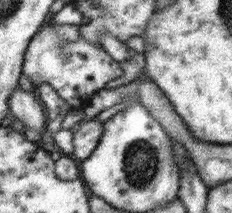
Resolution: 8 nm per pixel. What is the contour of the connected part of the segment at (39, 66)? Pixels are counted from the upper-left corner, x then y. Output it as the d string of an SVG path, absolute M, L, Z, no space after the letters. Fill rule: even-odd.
M50 18L29 42L22 72L35 86L40 83L50 85L74 109L86 107L95 93L108 82L124 76L118 61L110 57L102 47L82 38L80 25L58 26Z

